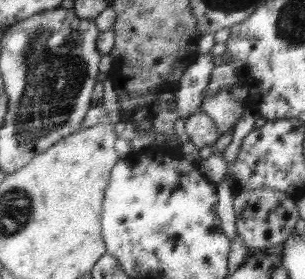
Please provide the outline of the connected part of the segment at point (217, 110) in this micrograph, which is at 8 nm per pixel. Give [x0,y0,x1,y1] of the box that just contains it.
[200,88,248,135]

